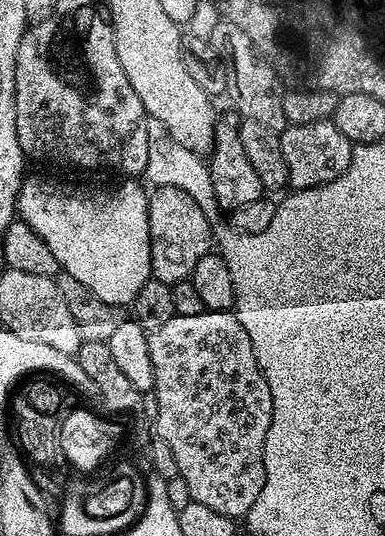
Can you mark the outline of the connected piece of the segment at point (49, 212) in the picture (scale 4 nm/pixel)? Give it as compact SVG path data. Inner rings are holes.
M133 178L126 179L125 184L118 186L114 192L108 192L105 188L77 188L74 192L68 192L65 188L56 188L53 184L44 184L41 180L26 179L22 183L19 194L17 195L17 216L27 222L27 226L31 226L31 230L35 230L35 234L39 234L39 238L43 238L43 242L47 242L47 250L51 250L51 254L55 254L55 258L59 262L61 271L71 274L71 278L75 278L78 282L83 282L83 286L87 286L87 290L91 290L91 294L98 296L103 302L115 304L118 306L132 305L135 294L139 294L139 290L143 290L143 286L151 279L151 242L149 241L149 198L146 189L141 189L137 185L138 181Z

